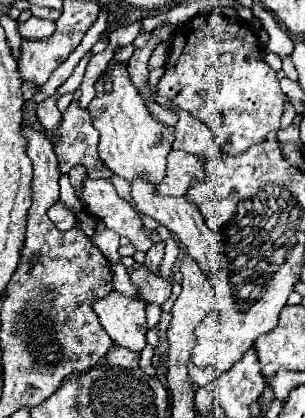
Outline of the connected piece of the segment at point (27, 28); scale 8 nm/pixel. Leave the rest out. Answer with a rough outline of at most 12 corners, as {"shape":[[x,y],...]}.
{"shape":[[30,17],[18,23],[22,39],[48,39],[54,21]]}

